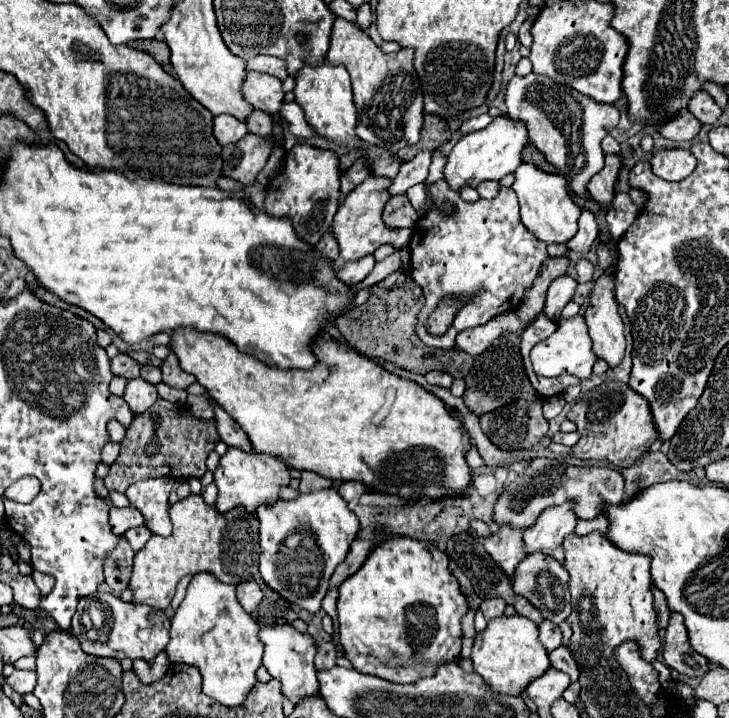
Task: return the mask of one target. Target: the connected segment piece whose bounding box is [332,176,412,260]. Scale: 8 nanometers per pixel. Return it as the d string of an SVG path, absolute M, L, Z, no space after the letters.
M368 176L360 186L356 186L356 190L352 190L342 200L342 204L340 204L340 208L338 208L336 216L334 216L334 224L332 224L332 236L338 242L342 260L364 258L366 254L372 254L382 244L392 244L396 250L408 246L412 230L408 230L408 228L390 230L382 222L382 210L384 210L384 204L388 202L388 198L390 198L388 190L386 190L390 182L392 182L390 178Z

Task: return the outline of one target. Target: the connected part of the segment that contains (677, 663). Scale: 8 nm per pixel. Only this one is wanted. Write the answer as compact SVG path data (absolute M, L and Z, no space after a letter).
M680 614L670 616L670 624L666 628L666 640L662 646L662 656L670 668L684 676L704 676L708 672L708 660L692 650L688 644L688 632L684 628L684 620Z

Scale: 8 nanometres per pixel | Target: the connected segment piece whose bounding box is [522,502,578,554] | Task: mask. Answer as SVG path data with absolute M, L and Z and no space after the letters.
M562 504L562 506L554 506L554 508L546 508L540 514L540 520L524 530L522 534L522 542L524 542L524 552L532 554L532 552L546 552L546 550L554 550L562 544L564 536L568 536L574 526L576 526L576 516L572 512L572 504Z

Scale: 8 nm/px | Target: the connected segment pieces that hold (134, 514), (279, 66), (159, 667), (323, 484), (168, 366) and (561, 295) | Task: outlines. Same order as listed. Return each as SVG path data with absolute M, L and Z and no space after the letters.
M134 506L110 508L110 524L112 524L112 532L114 534L124 534L130 528L144 526L144 518Z
M256 56L252 60L248 60L246 64L246 70L252 72L264 72L264 74L270 74L270 76L276 76L278 80L284 80L288 76L286 72L286 62L284 60L278 60L274 56Z
M160 652L160 656L156 656L156 658L150 660L150 662L146 662L146 660L136 660L132 670L136 670L136 676L140 678L142 684L152 684L152 682L160 680L160 676L164 676L168 664L170 664L170 662L168 662L166 652Z
M302 472L302 478L300 478L300 492L302 494L316 492L320 488L330 488L330 486L334 486L332 480L326 480L316 472Z
M174 352L168 354L168 358L162 362L160 366L162 370L162 382L172 386L172 388L186 388L190 384L196 382L196 378L192 374L186 374L180 364L178 364L178 358L174 356Z
M560 276L556 278L550 288L548 288L548 298L546 298L546 306L544 306L544 316L548 316L550 320L560 320L560 312L564 310L564 306L572 300L572 294L576 290L576 280L572 280L570 276Z

